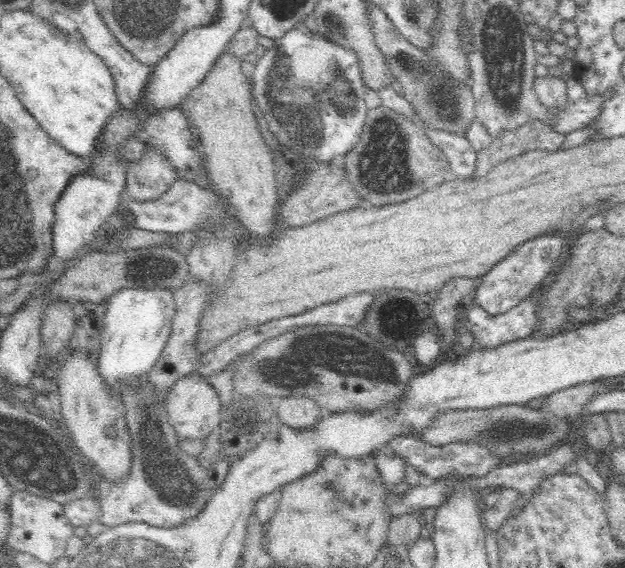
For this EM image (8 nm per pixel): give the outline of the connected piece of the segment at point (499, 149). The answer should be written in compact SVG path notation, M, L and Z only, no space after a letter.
M537 119L530 120L515 130L507 130L492 139L491 146L477 156L476 174L486 174L497 164L531 150L543 149L553 152L561 149L564 144L565 135L555 131L553 126L545 125Z

